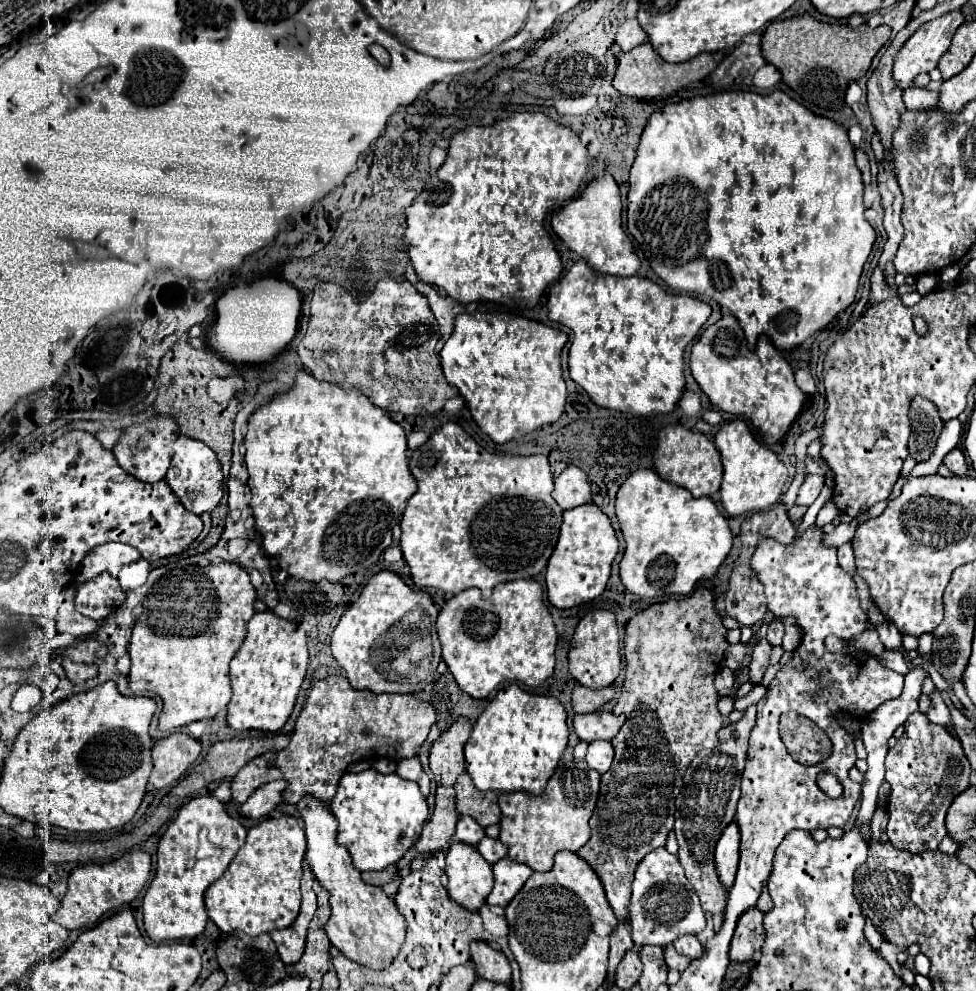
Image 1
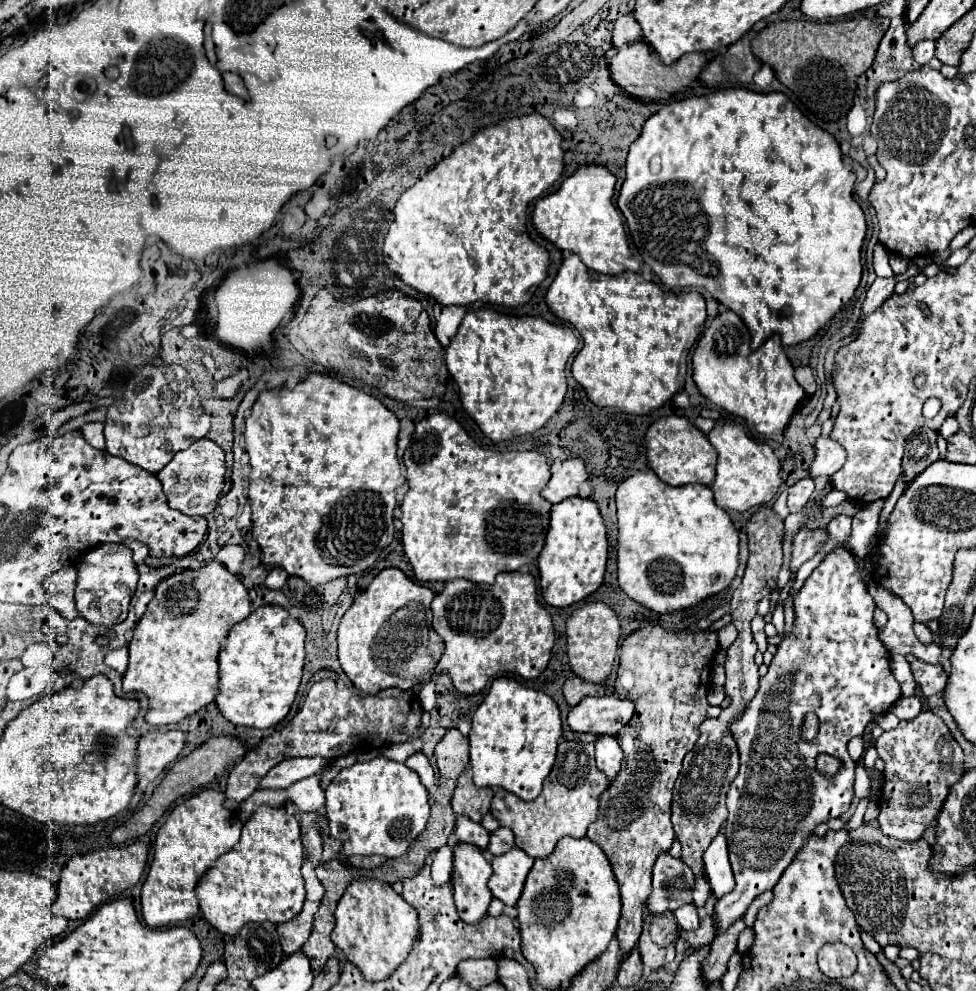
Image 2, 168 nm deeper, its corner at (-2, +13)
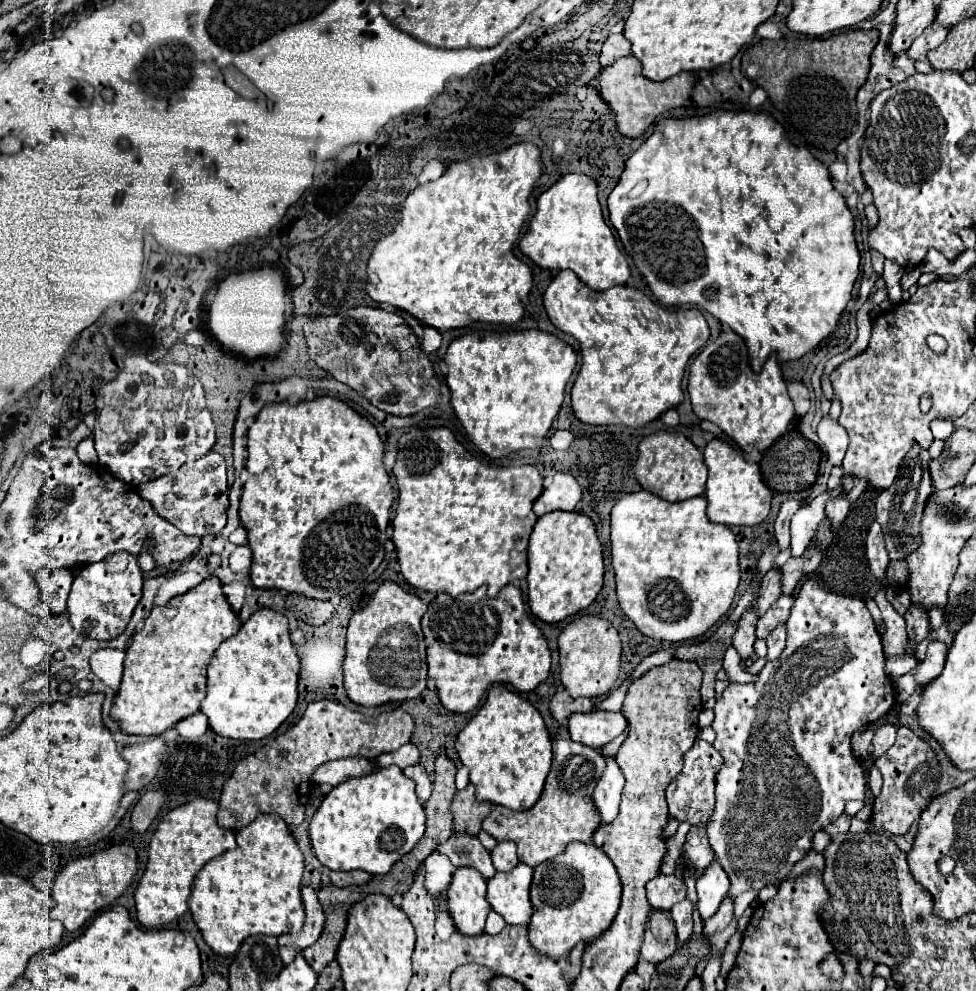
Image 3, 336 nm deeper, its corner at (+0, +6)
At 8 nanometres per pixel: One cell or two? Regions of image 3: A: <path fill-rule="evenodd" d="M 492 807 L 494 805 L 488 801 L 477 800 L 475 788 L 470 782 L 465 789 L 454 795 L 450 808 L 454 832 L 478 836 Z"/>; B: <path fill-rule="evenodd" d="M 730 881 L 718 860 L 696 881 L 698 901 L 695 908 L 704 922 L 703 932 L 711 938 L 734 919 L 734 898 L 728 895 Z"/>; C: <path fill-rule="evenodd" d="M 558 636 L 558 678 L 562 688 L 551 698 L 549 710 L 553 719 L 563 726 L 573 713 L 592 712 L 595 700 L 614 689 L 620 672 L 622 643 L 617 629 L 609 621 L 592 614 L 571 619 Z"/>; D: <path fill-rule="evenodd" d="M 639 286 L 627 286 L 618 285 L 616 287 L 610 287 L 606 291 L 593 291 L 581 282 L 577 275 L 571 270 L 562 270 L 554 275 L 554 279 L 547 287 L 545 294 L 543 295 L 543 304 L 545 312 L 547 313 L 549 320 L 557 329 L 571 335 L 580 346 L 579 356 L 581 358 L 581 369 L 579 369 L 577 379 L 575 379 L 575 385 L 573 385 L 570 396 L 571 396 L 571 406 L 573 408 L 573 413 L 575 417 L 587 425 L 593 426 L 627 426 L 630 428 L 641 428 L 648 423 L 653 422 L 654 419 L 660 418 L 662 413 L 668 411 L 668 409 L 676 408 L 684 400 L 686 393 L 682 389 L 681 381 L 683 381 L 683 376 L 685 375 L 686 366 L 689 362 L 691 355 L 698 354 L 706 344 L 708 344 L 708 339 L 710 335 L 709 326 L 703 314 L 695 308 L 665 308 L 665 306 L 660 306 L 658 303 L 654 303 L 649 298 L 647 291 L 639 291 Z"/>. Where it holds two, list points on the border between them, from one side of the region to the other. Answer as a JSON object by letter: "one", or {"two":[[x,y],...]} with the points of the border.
{"A":"one","B":{"two":[[727,893],[714,913],[704,922]]},"C":{"two":[[562,688],[572,697],[585,696],[594,700]]},"D":"one"}

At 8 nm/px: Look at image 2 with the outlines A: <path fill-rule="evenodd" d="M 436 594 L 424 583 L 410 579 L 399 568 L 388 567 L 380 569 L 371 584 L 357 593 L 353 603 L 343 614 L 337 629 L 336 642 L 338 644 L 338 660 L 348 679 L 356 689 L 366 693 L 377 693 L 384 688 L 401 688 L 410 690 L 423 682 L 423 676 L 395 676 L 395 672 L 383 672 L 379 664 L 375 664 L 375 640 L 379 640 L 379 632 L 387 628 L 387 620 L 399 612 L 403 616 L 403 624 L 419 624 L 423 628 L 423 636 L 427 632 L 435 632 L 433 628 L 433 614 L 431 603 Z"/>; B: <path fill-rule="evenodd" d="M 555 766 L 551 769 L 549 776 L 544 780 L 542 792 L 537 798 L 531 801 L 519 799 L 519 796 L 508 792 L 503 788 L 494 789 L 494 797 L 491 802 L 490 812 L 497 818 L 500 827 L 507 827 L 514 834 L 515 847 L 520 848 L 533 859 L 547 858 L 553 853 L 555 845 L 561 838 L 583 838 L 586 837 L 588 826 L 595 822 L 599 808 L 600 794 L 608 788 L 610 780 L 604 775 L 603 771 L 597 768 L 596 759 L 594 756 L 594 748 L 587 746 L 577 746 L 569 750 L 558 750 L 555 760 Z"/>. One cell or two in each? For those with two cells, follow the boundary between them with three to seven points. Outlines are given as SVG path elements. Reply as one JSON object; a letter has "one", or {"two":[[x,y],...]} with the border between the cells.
{"A":"one","B":"one"}

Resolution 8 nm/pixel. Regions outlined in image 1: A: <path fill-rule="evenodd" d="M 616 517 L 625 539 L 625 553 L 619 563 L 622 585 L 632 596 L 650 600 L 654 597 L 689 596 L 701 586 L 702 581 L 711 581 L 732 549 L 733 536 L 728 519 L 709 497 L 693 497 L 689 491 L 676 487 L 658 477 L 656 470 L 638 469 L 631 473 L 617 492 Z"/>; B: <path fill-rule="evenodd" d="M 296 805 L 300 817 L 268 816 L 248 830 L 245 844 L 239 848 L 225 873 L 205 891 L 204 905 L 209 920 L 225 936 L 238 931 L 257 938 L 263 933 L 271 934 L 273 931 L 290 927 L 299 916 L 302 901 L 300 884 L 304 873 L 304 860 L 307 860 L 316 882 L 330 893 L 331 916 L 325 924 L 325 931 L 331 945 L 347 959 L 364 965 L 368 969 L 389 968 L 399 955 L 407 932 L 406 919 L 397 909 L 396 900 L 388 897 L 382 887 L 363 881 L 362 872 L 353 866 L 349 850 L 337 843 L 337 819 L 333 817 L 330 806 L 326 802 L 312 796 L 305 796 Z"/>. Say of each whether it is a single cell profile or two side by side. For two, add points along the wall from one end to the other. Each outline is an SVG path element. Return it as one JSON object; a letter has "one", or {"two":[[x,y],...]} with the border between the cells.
{"A":"one","B":{"two":[[299,817],[306,841],[304,859]]}}

